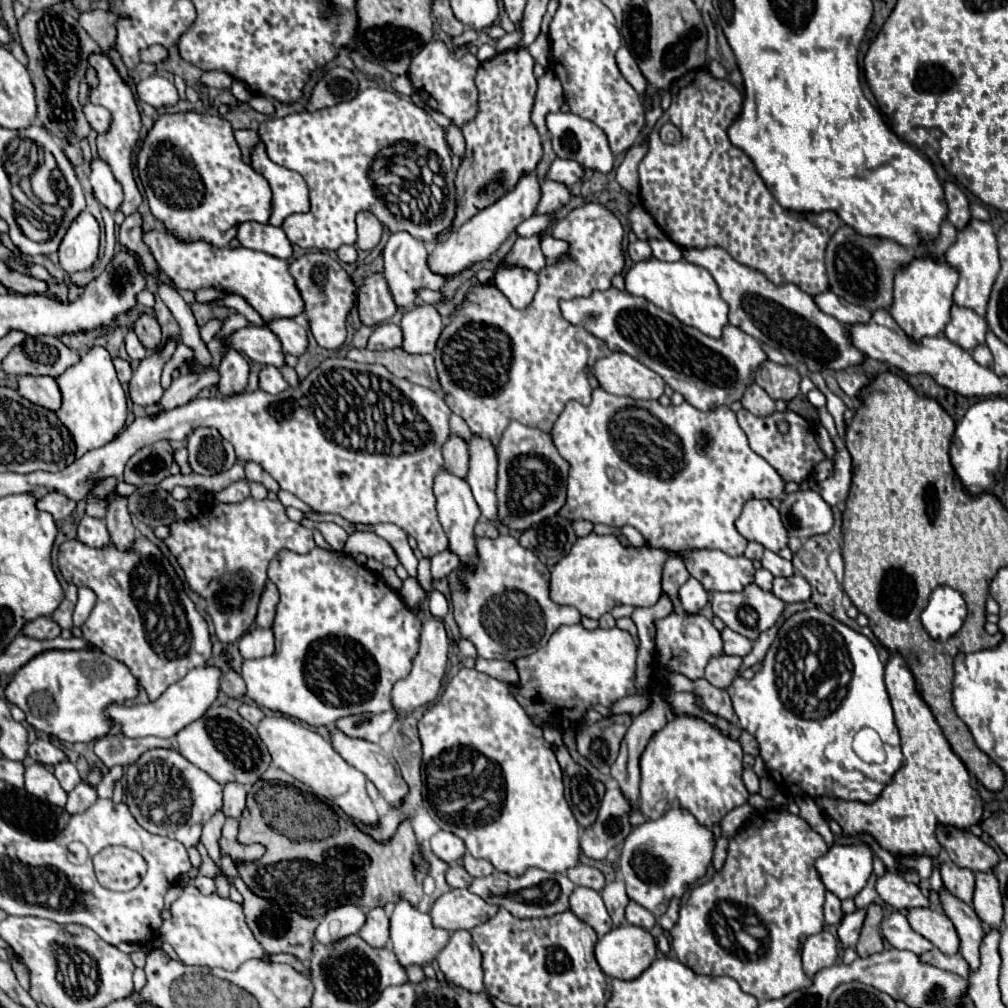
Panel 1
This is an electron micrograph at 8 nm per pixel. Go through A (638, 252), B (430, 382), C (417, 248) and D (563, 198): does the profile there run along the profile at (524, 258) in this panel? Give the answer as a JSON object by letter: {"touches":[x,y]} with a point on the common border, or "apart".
{"A":"apart","B":"apart","C":"apart","D":"apart"}

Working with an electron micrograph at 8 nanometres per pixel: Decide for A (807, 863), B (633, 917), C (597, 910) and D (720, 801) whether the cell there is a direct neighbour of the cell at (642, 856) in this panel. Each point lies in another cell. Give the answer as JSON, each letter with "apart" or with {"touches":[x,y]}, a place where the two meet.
{"A":{"touches":[690,889]},"B":{"touches":[645,907]},"C":"apart","D":{"touches":[683,809]}}

